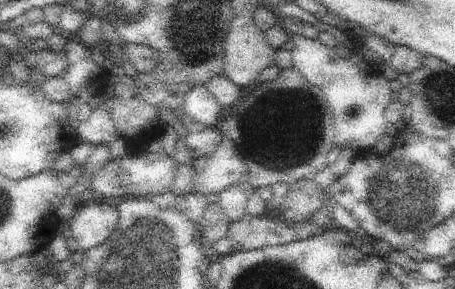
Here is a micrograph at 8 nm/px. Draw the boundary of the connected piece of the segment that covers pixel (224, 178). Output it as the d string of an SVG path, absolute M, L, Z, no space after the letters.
M223 137L214 154L206 159L206 168L195 174L197 190L203 195L215 193L218 196L233 184L248 182L247 166L234 142L226 137Z

